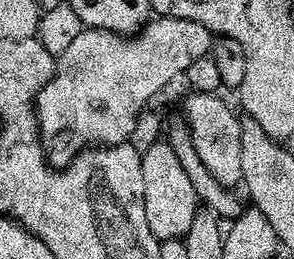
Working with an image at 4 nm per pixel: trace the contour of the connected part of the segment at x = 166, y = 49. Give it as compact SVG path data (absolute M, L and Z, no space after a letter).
M156 17L151 20L143 29L135 32L133 35L115 35L112 31L94 31L85 29L81 35L74 37L74 41L70 44L70 49L66 49L66 53L62 53L58 57L56 65L56 75L49 83L40 90L36 97L36 118L40 120L40 142L44 145L44 154L47 155L49 163L57 169L63 169L69 166L76 159L77 155L85 149L99 147L119 147L127 144L128 139L136 131L136 126L140 123L140 114L144 111L144 106L155 97L159 91L164 91L168 87L171 79L183 76L190 69L190 65L194 65L194 61L209 58L214 36L210 29L206 29L206 25L198 25L194 21L186 21L185 19L165 19Z

